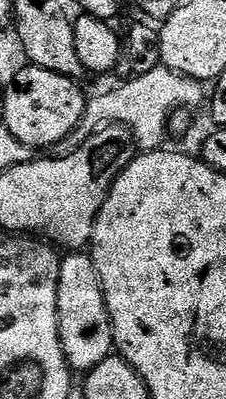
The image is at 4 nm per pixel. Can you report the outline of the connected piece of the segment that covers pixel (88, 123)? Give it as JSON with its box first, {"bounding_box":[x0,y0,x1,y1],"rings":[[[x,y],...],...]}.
{"bounding_box":[80,64,203,152],"rings":[[[155,64],[142,75],[131,76],[107,94],[91,97],[86,103],[86,111],[80,127],[83,135],[89,136],[104,126],[126,126],[130,129],[137,149],[142,152],[157,150],[168,138],[170,117],[185,111],[186,106],[198,106],[202,102],[203,83],[186,78],[183,74],[172,72],[167,66]]]}

